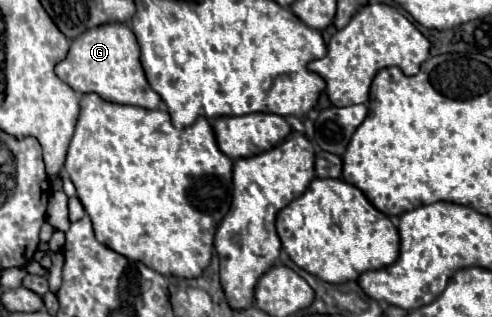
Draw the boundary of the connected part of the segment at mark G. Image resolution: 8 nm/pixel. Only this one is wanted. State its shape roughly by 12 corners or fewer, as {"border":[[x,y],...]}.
{"border":[[130,26],[76,36],[56,76],[76,92],[158,108]]}

